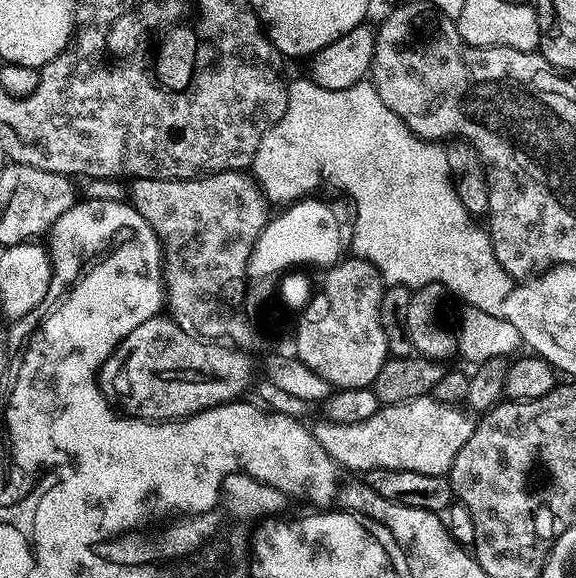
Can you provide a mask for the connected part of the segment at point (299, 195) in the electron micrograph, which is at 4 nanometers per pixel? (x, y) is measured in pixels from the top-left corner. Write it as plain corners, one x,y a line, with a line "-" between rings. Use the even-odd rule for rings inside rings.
310,79
295,82
292,80
287,87
285,115
281,115
279,122
269,126
261,135
261,143
257,147
257,155
253,162
254,169
254,180
257,182
263,196
271,203
275,203
275,201
294,203
306,198
308,195
314,194
311,192
314,191
315,184
318,181
332,181
335,185
344,185
347,188
348,195
355,200
355,226
352,227
351,233
349,229
350,252
354,256
373,263
373,267
377,267
377,271
382,275
387,285
405,285
412,291
418,289
421,285
442,285
450,296
452,293
453,296
460,297
464,306
473,309
488,308
491,302
487,301
502,303
513,287
513,279
507,274
505,267
501,267
501,263
497,263
497,255
493,251
490,232
484,226
482,229
481,226
474,225
471,222
474,220
468,213
467,208
463,206
461,199
457,199
457,191
451,181
446,148
442,144
425,141
423,138
418,137
416,133
411,133
407,124
397,115
393,115
393,111
389,111
389,107
385,107
385,103
381,103
381,95
377,95
375,86
370,80
361,80
345,91
329,91

